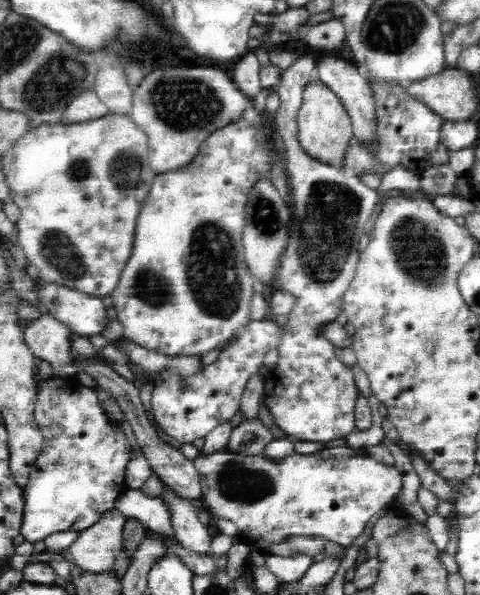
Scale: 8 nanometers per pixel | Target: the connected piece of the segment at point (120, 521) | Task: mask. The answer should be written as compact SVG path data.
M116 508L104 513L99 521L89 529L79 533L78 539L61 555L72 565L80 566L80 569L88 573L108 573L114 567L116 556L123 551L124 541L122 533L126 517L122 516Z

